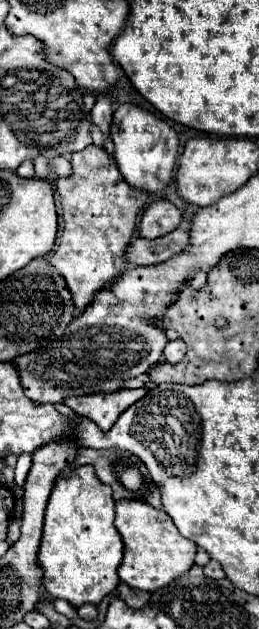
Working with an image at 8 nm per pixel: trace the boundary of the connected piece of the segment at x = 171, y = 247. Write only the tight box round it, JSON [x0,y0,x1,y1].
[126,221,190,265]

